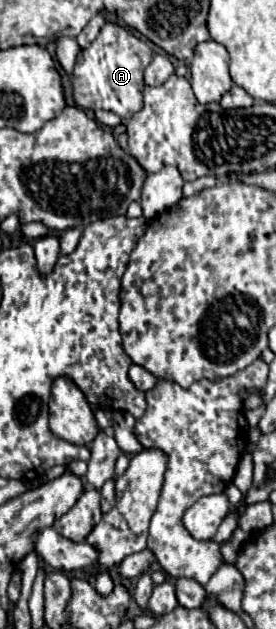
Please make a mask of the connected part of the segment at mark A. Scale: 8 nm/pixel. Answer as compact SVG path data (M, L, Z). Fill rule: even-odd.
M107 23L101 33L91 43L89 49L81 51L71 81L75 103L83 109L105 109L117 113L123 121L131 119L139 109L143 109L143 71L151 63L153 51L145 41L129 33L125 27Z

